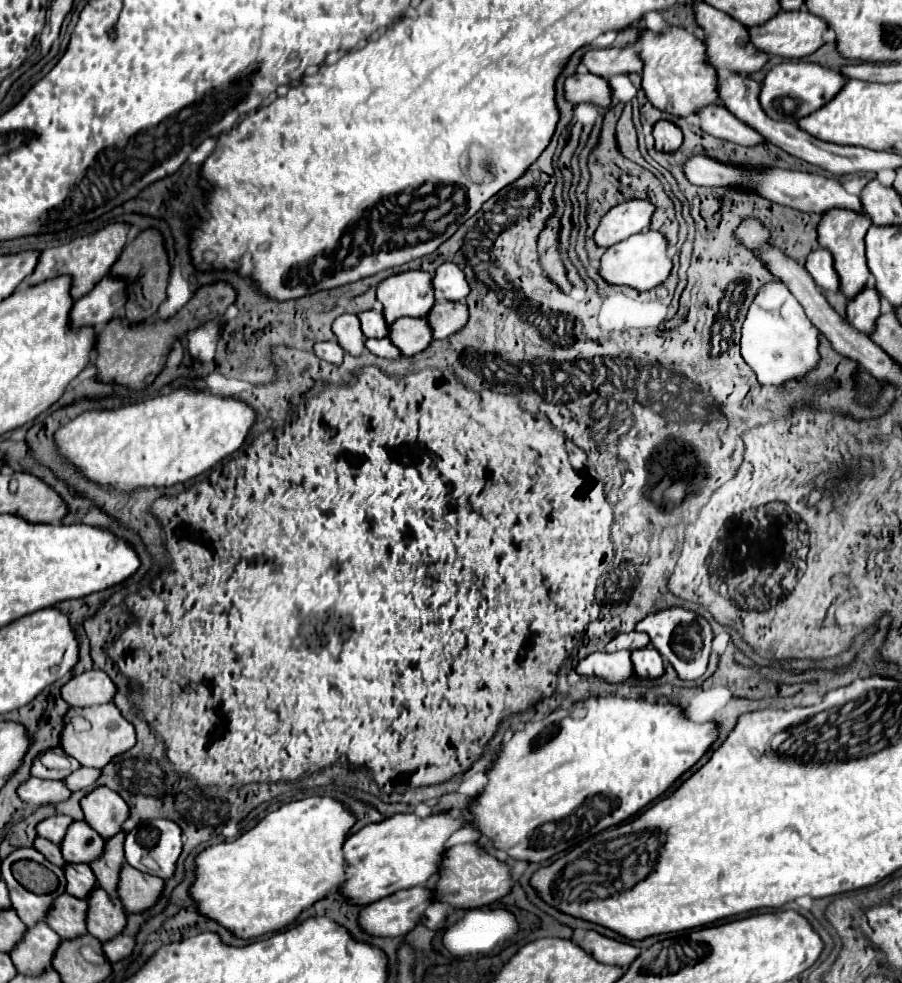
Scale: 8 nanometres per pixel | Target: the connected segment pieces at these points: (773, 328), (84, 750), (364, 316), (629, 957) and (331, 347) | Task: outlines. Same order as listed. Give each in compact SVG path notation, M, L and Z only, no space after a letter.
M766 282L742 324L740 354L756 372L760 384L780 386L782 382L804 376L818 364L818 328L808 320L798 300L780 282Z
M98 704L98 706L90 706L90 708L78 708L78 712L82 712L82 716L86 716L92 724L90 730L86 732L74 732L70 730L70 724L64 726L62 734L60 734L60 748L76 758L82 766L88 768L102 768L106 766L114 756L130 750L136 744L136 734L134 734L134 726L122 718L122 714L118 712L116 704Z
M366 310L358 314L358 318L360 318L360 328L366 338L386 338L388 336L388 324L384 322L382 312Z
M588 930L582 940L576 940L576 944L586 948L586 952L590 952L590 956L594 956L600 964L610 966L628 966L640 954L636 946L604 938L594 930Z
M336 340L316 342L316 344L314 344L314 354L316 354L320 360L332 362L332 364L340 364L342 358L344 358L344 350L338 346Z

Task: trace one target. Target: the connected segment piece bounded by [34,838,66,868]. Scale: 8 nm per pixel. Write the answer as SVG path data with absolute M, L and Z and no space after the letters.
M36 838L36 840L34 840L34 848L36 848L38 852L42 852L42 854L46 856L46 860L50 860L52 864L56 864L56 866L60 866L60 868L66 866L58 844L54 844L54 842L46 840L46 838Z

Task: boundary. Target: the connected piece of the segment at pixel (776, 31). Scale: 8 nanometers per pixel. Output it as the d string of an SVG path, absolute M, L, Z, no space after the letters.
M802 8L796 12L778 12L766 24L756 24L754 28L746 26L746 30L750 34L752 44L760 52L766 52L772 56L782 56L782 58L804 58L804 56L810 56L812 52L816 52L824 44L822 32L828 30L828 26L824 24L824 20L820 20L818 16L814 16Z

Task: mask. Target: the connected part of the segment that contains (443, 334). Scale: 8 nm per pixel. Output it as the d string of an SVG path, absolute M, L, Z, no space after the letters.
M436 302L426 320L434 332L434 340L448 338L466 324L468 308L462 302Z

